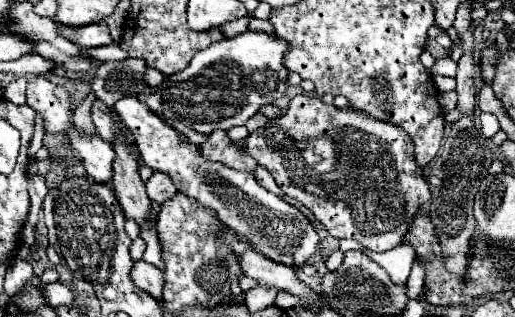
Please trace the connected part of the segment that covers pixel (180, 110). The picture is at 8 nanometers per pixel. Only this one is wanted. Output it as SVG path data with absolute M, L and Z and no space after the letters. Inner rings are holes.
M245 31L245 33L241 33L241 35L235 35L235 37L225 37L225 39L221 39L221 41L217 41L217 43L211 43L207 49L203 49L203 51L197 51L195 53L195 57L191 59L191 63L183 69L183 71L177 71L175 75L169 75L169 77L165 77L165 81L161 83L161 99L163 99L163 105L161 105L161 113L167 117L167 119L171 119L171 121L181 121L181 123L185 123L187 127L191 127L191 129L195 129L195 131L199 131L199 133L213 133L213 131L217 131L217 129L229 129L229 127L235 127L235 125L245 125L245 121L249 119L249 117L253 117L257 111L259 111L259 107L261 105L267 105L267 103L273 103L275 99L281 99L283 95L285 95L285 91L287 91L287 69L283 67L283 53L287 51L287 43L283 43L281 39L277 39L275 35L269 35L269 33L259 33L259 31Z

